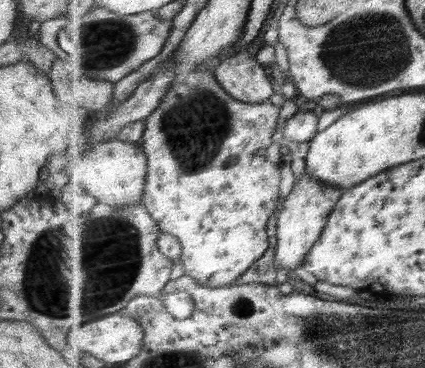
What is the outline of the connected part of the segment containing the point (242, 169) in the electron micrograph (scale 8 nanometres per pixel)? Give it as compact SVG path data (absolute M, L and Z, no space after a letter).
M198 68L187 75L179 74L176 81L173 81L167 97L161 102L161 106L147 118L147 131L143 144L150 159L150 180L147 181L147 191L143 203L158 222L158 227L162 231L179 237L183 245L181 262L187 269L186 275L199 279L203 285L226 286L227 284L237 283L237 280L243 274L246 274L267 253L268 249L271 249L271 246L269 247L271 236L269 237L267 227L269 227L269 221L279 213L277 207L281 205L285 198L281 195L282 164L269 161L265 153L273 145L273 135L280 136L278 129L281 108L274 105L271 100L261 103L247 103L239 100L223 88L215 75L215 71L211 68Z

